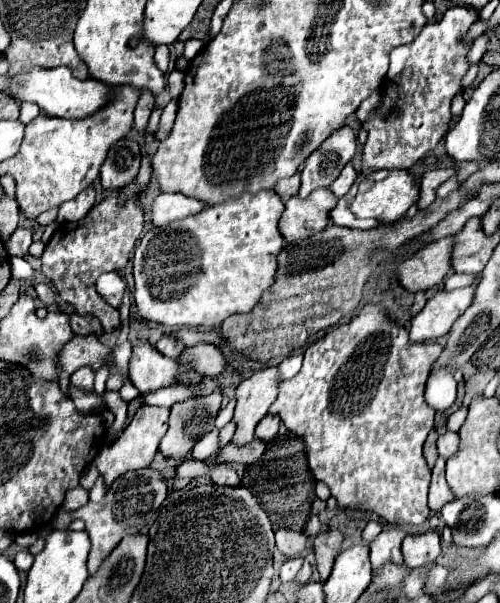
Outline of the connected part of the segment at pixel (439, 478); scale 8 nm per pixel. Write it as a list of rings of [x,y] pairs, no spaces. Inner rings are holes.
[[[437,459],[435,467],[433,467],[431,487],[429,487],[429,509],[437,513],[445,503],[449,503],[453,499],[455,497],[453,497],[449,485],[445,483],[445,461]]]

